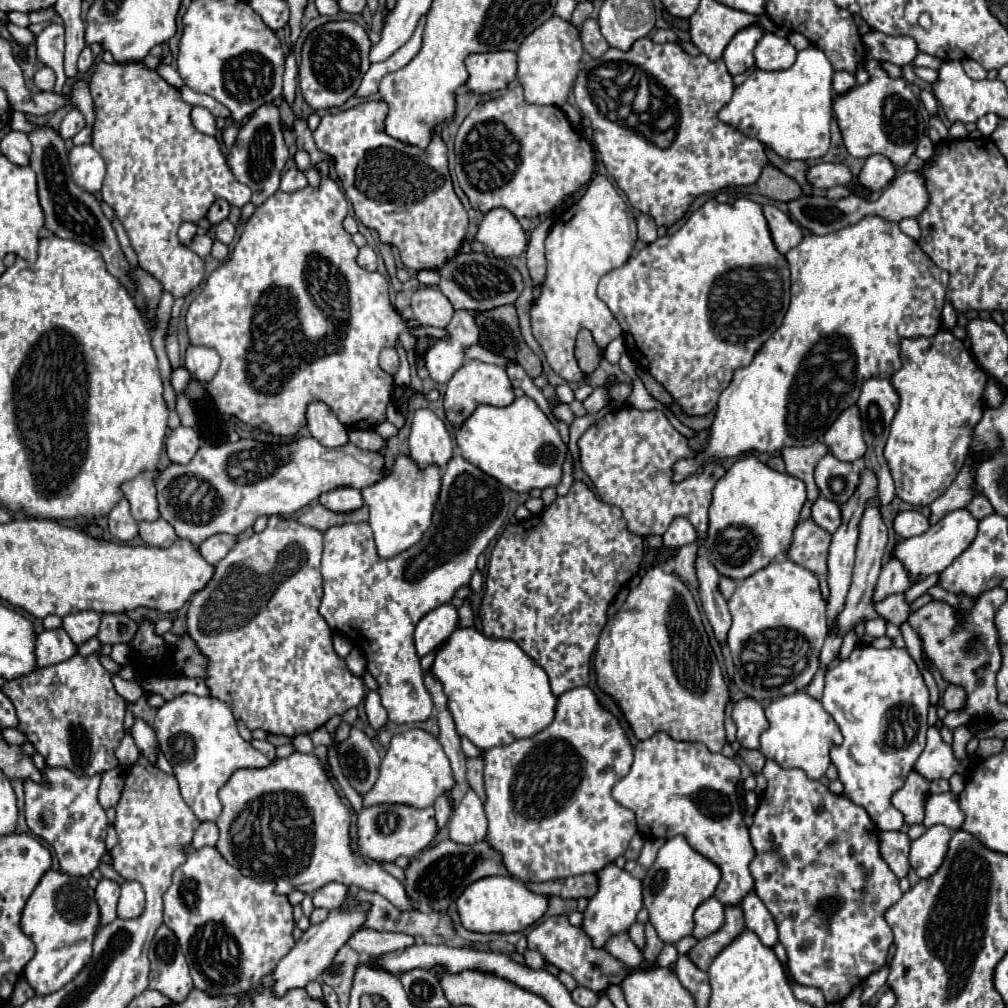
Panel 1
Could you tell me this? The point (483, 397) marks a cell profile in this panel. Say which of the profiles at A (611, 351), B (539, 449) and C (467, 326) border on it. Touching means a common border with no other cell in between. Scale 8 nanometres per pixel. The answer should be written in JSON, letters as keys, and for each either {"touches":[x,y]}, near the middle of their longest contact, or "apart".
{"A":"apart","B":{"touches":[480,405]},"C":{"touches":[455,371]}}

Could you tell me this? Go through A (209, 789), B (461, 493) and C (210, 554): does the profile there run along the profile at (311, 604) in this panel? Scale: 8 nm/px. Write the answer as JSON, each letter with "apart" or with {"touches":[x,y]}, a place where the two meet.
{"A":{"touches":[225,703]},"B":{"touches":[322,587]},"C":{"touches":[228,551]}}

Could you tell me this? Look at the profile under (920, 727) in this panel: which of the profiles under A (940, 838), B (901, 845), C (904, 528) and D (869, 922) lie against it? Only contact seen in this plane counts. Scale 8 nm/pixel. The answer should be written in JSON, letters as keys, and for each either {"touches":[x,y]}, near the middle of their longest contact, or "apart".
{"A":"apart","B":{"touches":[888,830]},"C":"apart","D":{"touches":[864,808]}}

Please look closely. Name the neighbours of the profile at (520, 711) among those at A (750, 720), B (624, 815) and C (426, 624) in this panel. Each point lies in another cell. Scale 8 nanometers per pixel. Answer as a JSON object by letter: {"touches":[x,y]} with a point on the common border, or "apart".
{"A":"apart","B":{"touches":[526,737]},"C":{"touches":[451,633]}}

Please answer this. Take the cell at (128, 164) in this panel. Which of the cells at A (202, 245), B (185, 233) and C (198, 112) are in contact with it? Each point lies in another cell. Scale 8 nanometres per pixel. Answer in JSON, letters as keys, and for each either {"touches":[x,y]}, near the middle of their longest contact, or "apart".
{"A":{"touches":[195,253]},"B":{"touches":[178,229]},"C":{"touches":[197,128]}}

